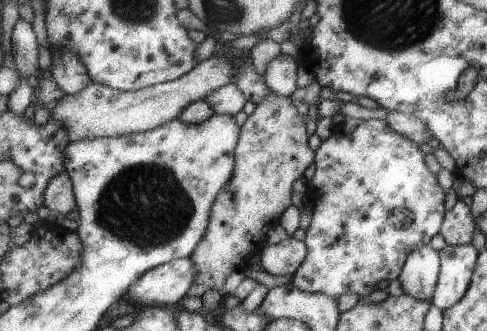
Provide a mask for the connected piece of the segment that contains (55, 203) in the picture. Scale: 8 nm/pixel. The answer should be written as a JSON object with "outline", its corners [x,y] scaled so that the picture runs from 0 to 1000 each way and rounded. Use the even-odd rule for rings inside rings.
{"outline":[[[133,520],[105,550],[94,577],[94,622],[109,647],[136,650],[160,631],[146,532]]]}

